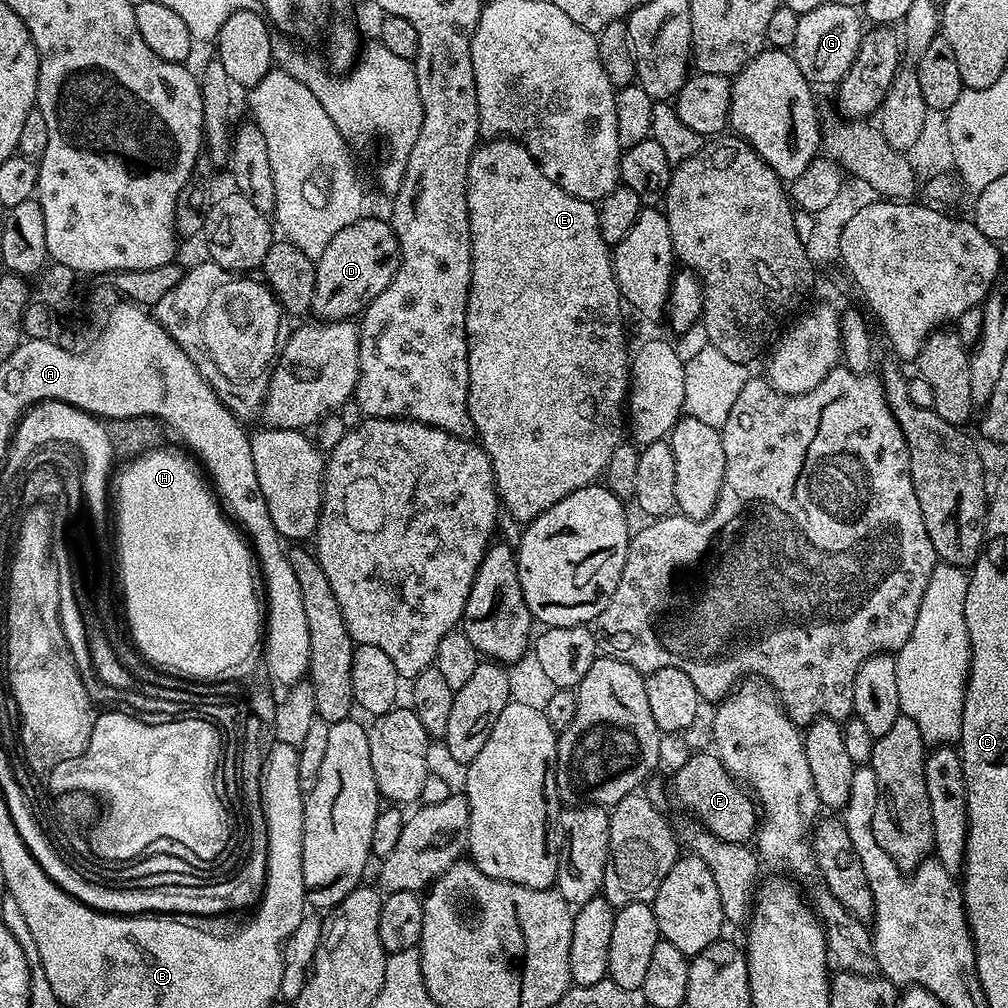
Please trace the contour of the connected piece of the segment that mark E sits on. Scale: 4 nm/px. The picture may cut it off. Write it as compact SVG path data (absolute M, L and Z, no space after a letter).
M492 138L489 144L481 143L472 152L472 157L468 160L468 189L466 190L466 202L468 203L468 226L470 232L470 242L472 243L472 281L468 290L468 305L466 306L466 334L468 335L468 413L472 419L472 426L475 435L478 437L478 443L483 448L485 454L490 458L492 463L492 473L496 479L496 490L500 497L500 502L505 513L508 512L516 520L521 520L521 525L526 526L538 514L550 510L566 494L574 494L574 490L582 490L588 484L597 483L603 477L604 467L610 462L610 454L622 443L622 437L626 432L626 401L629 393L629 369L630 369L630 352L624 349L624 320L620 317L620 308L622 309L622 297L620 287L616 285L616 275L612 269L613 249L602 238L602 230L598 226L598 214L596 213L597 205L590 200L574 198L574 194L566 194L562 186L550 182L546 174L534 162L534 158L524 148L519 140L511 138Z

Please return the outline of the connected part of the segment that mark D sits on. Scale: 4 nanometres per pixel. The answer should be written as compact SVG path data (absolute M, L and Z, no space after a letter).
M368 214L361 215L350 226L342 226L334 238L330 238L330 246L322 250L320 257L314 261L316 266L316 293L312 299L311 311L317 312L321 321L329 320L352 320L359 317L386 286L394 278L397 266L400 265L400 247L396 241L396 233L392 231L392 225L387 219L375 220Z

